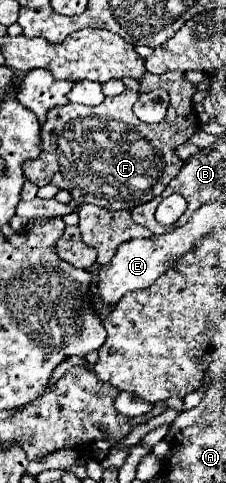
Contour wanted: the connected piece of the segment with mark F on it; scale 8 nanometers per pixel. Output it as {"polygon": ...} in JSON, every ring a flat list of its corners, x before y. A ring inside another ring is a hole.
{"polygon":[[146,72,138,84,138,92,126,88,122,94,106,98,100,106,70,102,52,108,40,128,42,152,36,160,24,164,24,176,36,186,56,184,58,188,68,190,78,204,88,202,106,210,132,210,138,204,160,196,184,166,174,154,174,148,188,142,200,126,192,108,194,86,184,80,184,72,164,72,160,76],[156,88,164,88,170,94,168,114,158,124,140,122,134,116,132,106,140,94]]}

